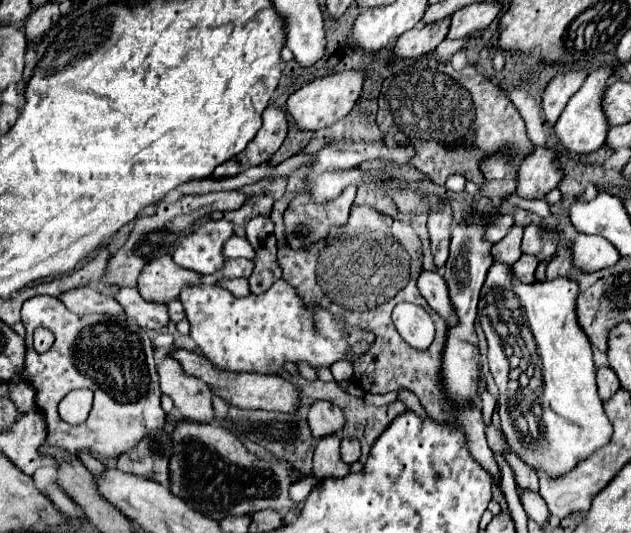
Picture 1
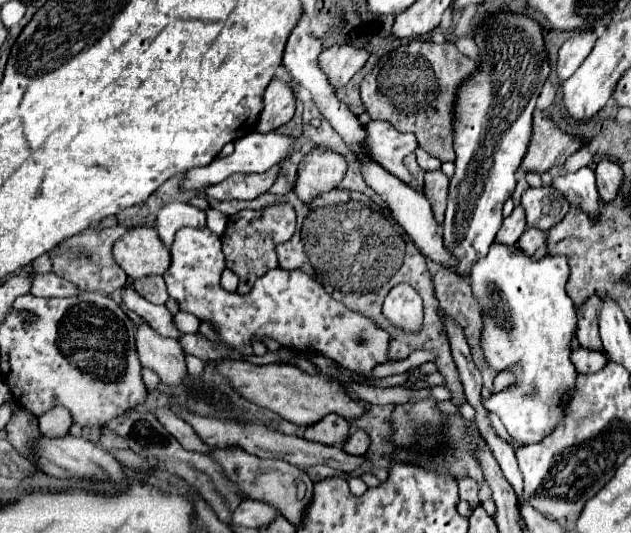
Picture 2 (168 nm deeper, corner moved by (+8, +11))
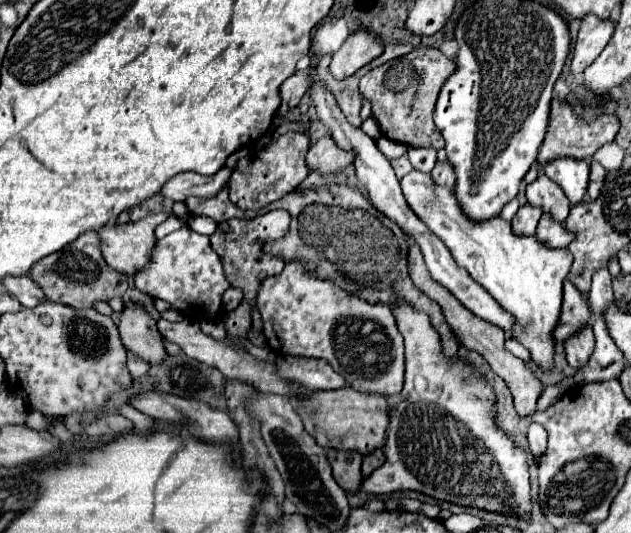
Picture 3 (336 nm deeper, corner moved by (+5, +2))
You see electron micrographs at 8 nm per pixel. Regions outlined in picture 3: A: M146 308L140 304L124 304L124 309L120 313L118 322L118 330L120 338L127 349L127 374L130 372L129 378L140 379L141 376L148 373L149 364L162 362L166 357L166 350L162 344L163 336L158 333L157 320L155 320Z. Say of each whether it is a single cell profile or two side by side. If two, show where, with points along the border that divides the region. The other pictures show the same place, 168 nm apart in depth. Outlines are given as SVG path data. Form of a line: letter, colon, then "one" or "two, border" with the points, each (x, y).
A: two, border (127, 350), (129, 349), (149, 363)

